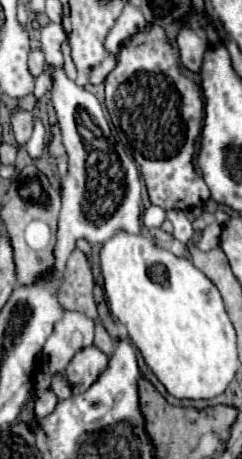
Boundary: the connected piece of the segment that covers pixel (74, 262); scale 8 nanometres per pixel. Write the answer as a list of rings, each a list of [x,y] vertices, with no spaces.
[[[73,249],[67,263],[65,279],[61,281],[59,289],[59,301],[67,311],[83,311],[89,319],[95,319],[95,347],[99,347],[99,343],[113,343],[97,315],[97,307],[93,301],[91,267],[79,249]]]

